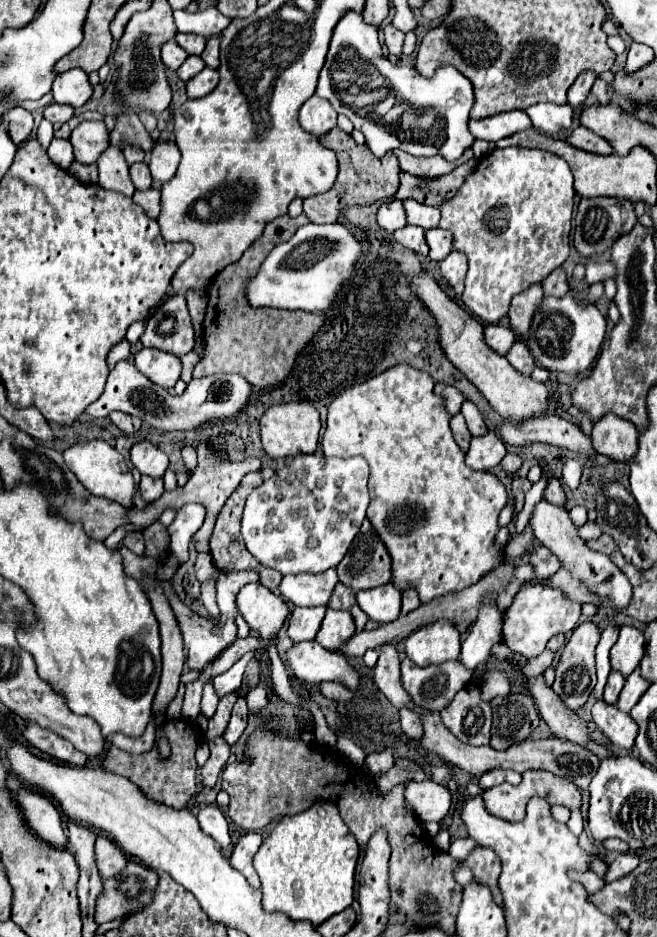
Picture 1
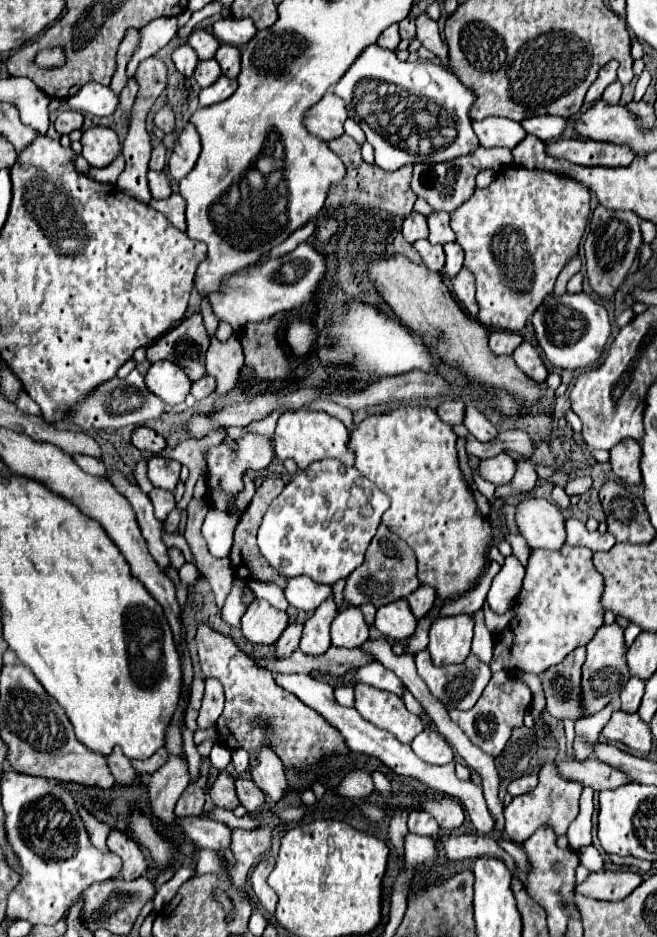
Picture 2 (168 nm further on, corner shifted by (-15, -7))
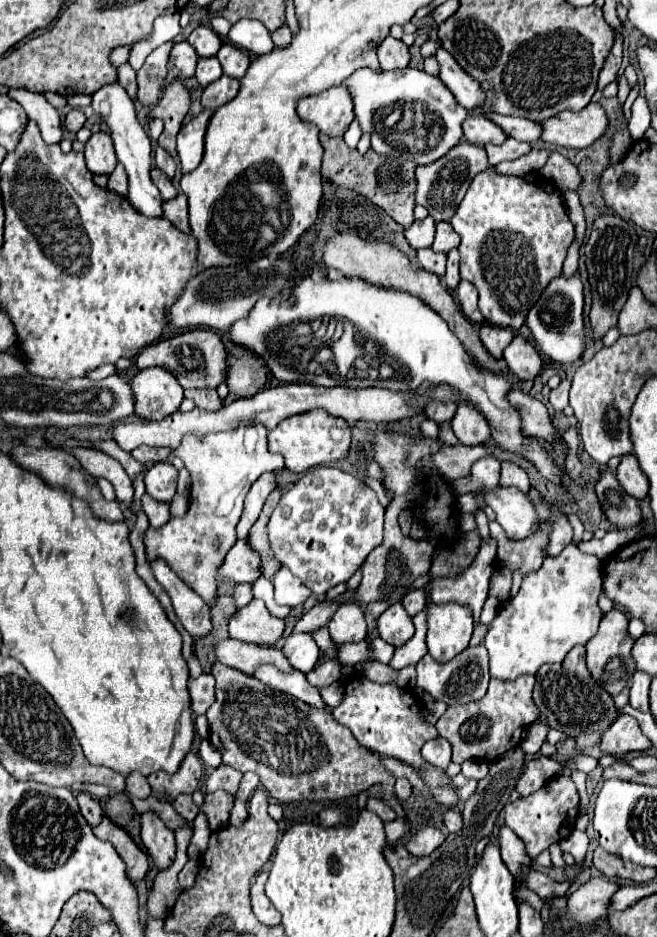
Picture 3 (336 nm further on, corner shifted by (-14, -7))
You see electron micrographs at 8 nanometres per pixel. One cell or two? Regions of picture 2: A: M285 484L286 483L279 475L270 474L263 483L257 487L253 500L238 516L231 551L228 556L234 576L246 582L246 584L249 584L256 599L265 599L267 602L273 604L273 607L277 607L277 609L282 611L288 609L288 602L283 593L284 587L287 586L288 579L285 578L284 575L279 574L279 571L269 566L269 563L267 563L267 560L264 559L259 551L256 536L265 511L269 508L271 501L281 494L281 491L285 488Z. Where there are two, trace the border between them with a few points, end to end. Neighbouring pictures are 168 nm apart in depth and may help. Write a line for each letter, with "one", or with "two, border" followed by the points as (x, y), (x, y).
A: two, border (247, 583), (253, 580), (270, 581), (274, 582), (282, 590)

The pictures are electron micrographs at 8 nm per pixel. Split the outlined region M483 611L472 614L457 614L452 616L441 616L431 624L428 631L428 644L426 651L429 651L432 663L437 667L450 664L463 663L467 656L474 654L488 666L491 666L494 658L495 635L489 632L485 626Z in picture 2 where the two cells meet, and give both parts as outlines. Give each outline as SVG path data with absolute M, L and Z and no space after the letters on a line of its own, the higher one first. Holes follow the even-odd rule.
M477 611L473 615L474 618L474 637L472 639L471 652L477 658L483 661L488 666L491 666L494 658L494 642L495 635L489 632L485 626L483 611Z
M472 614L441 616L430 626L426 651L437 667L463 663L472 654L473 637Z

